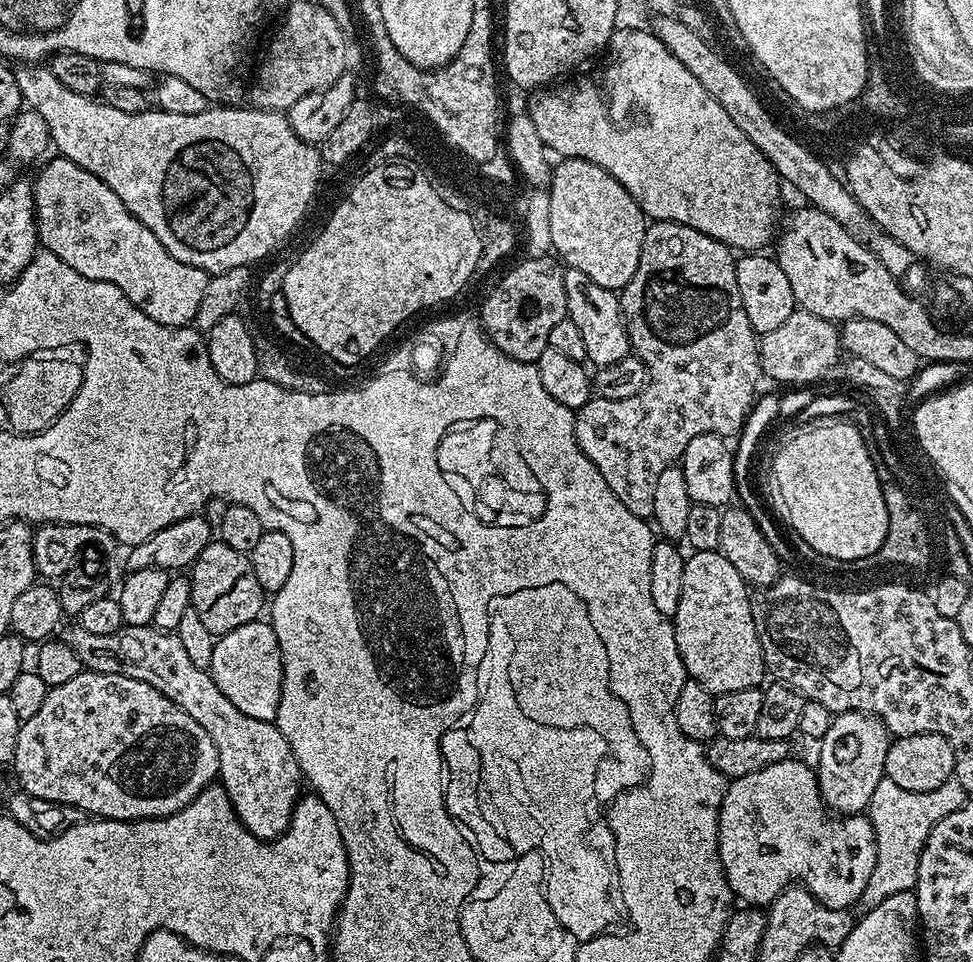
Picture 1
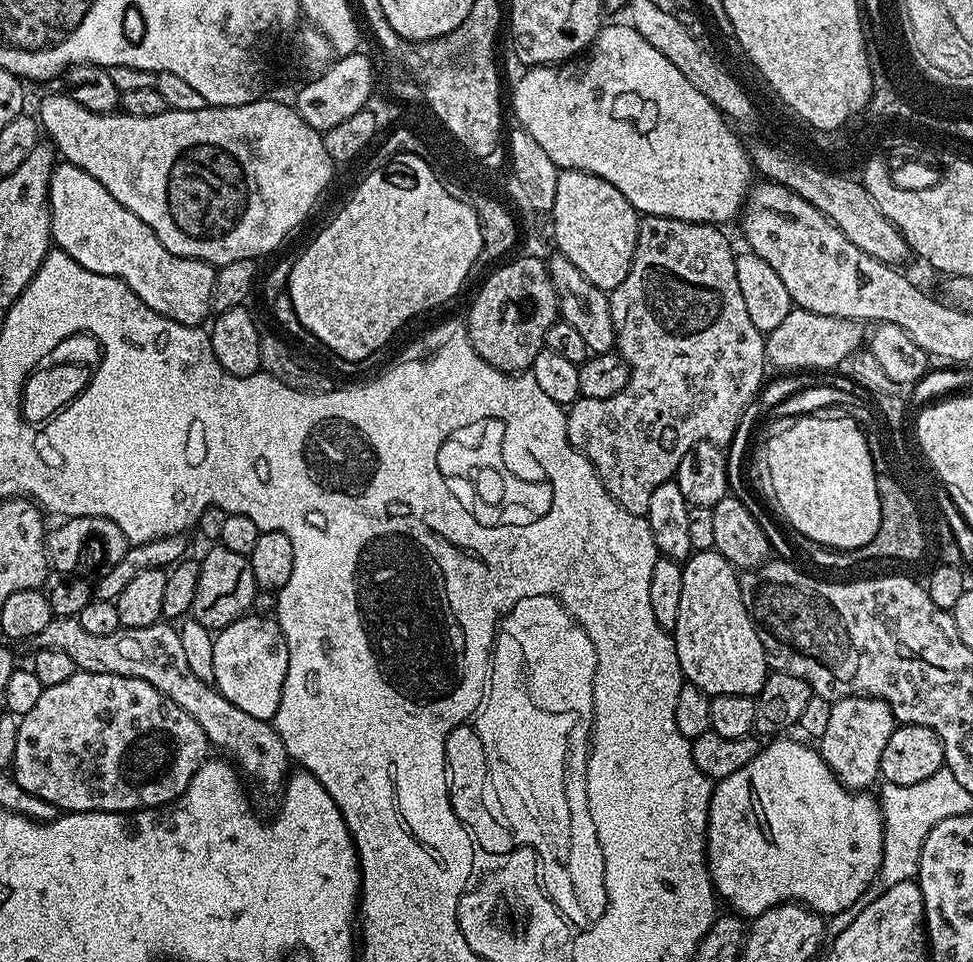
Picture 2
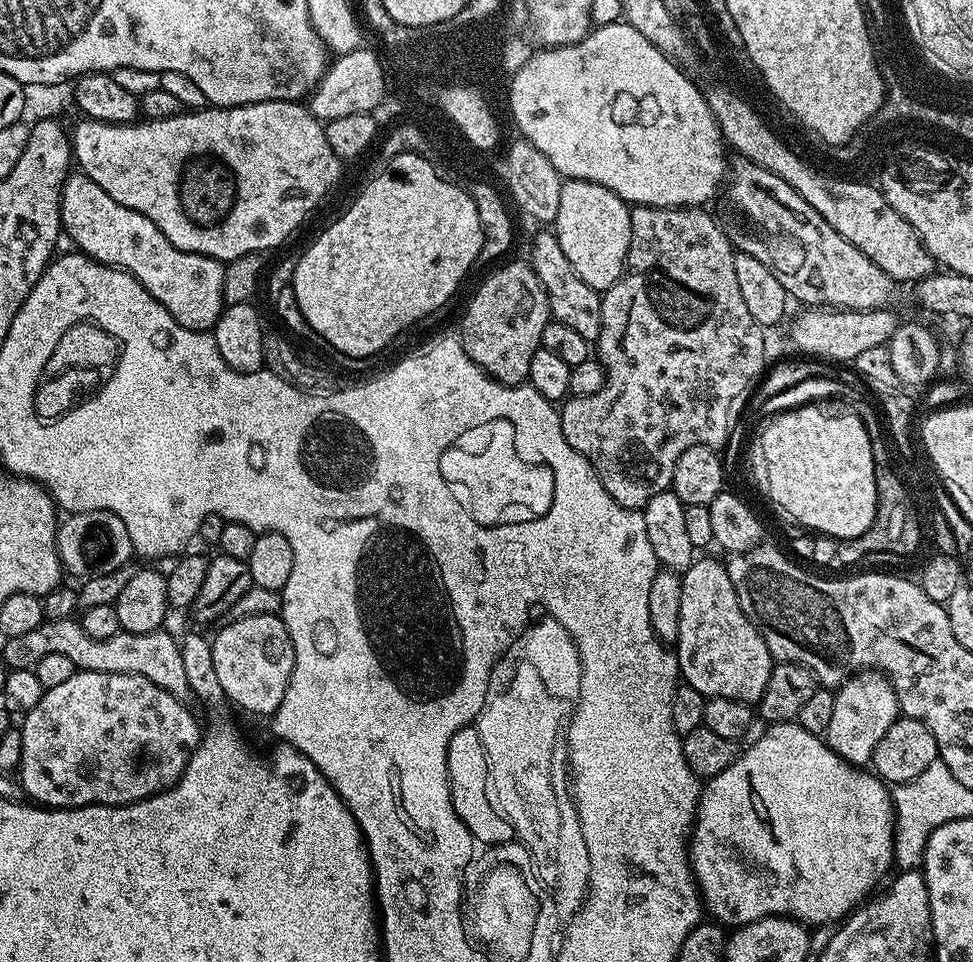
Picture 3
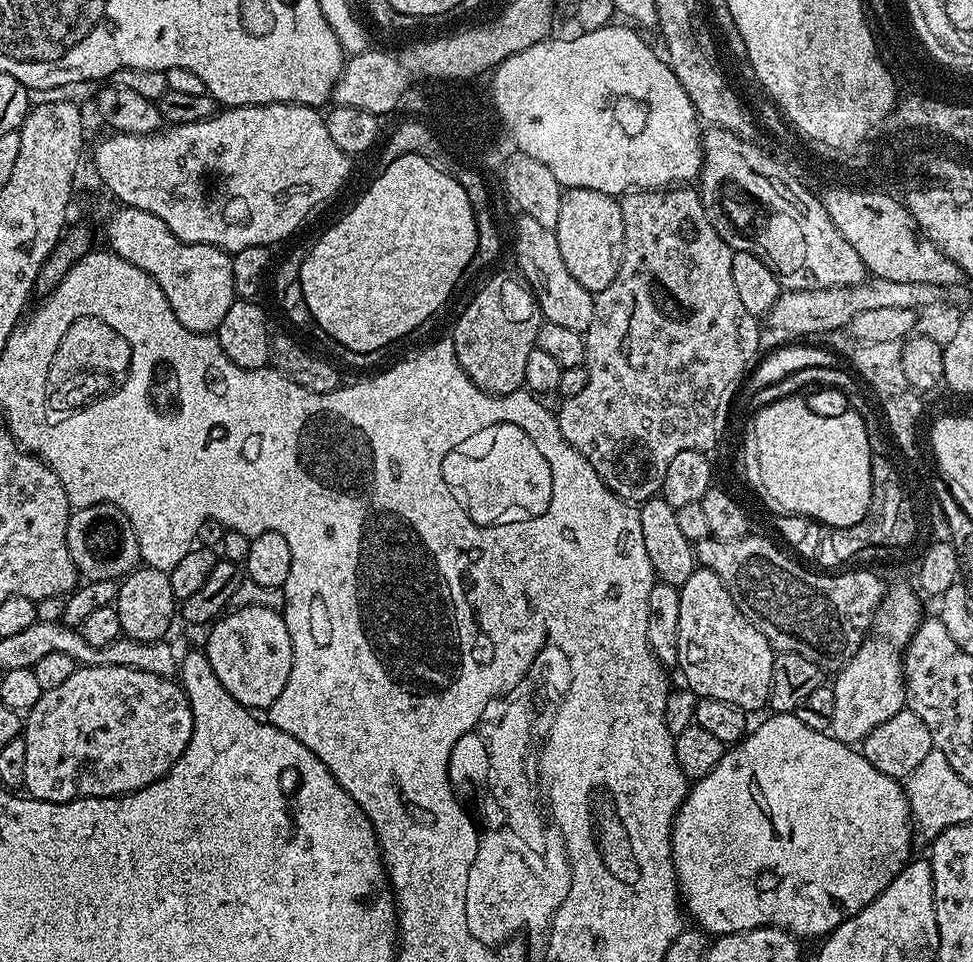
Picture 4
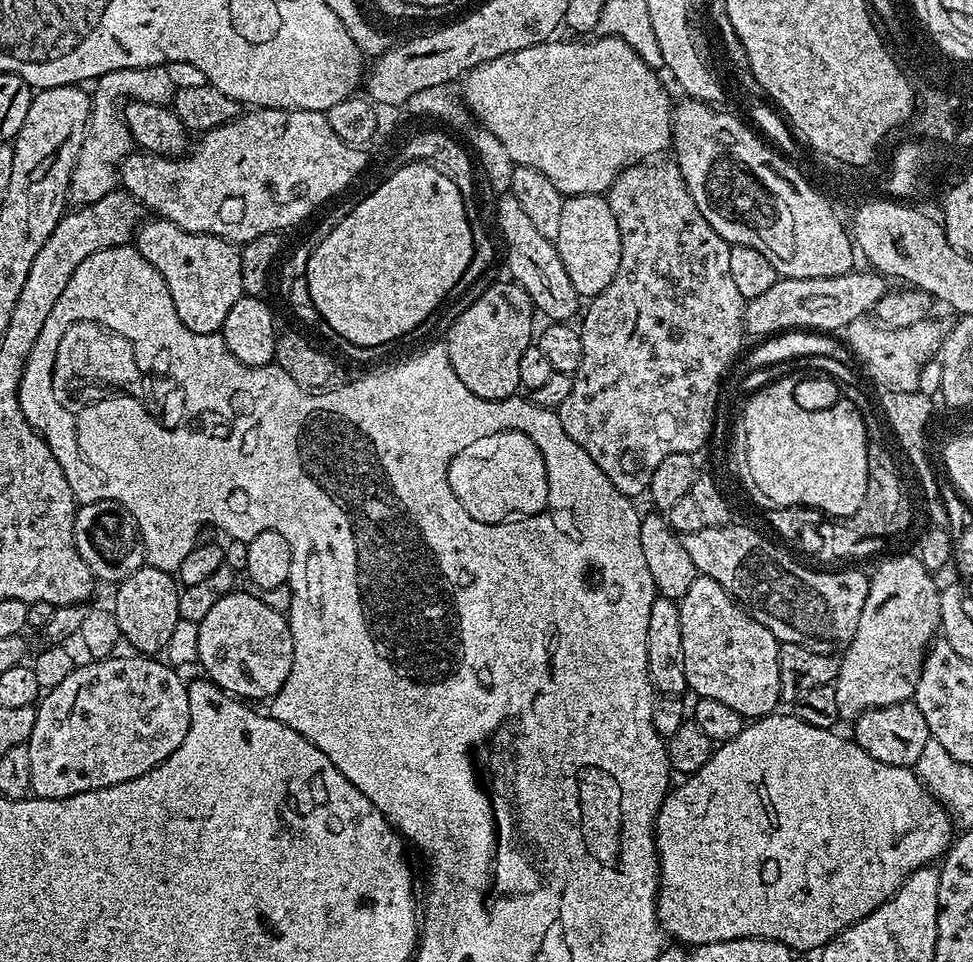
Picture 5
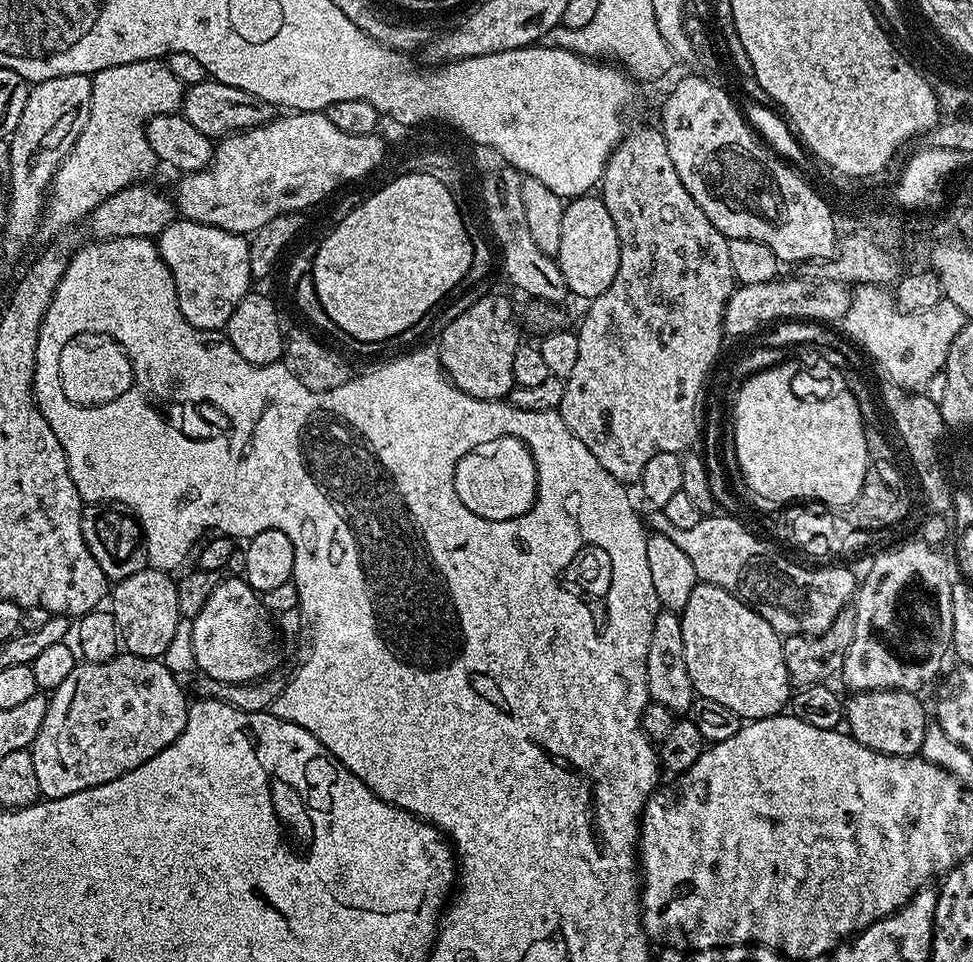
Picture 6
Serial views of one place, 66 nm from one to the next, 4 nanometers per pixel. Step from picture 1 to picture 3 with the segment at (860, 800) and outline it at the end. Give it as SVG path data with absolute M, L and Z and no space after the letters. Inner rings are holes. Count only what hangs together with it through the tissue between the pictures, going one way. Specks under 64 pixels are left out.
M861 670L834 692L834 714L826 733L826 742L847 764L864 766L874 754L874 746L882 742L882 734L901 715L894 686L879 670Z

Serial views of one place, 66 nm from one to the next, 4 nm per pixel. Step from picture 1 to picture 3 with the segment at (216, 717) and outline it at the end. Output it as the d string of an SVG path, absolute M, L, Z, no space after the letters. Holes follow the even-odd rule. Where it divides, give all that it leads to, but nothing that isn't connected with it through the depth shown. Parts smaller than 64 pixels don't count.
M79 619L49 620L39 624L34 630L26 634L9 636L3 641L3 663L9 669L35 669L42 658L49 654L66 654L70 662L74 662L77 670L82 672L101 672L102 674L138 674L142 678L150 678L154 686L162 686L178 699L187 701L193 695L190 682L186 682L186 669L182 663L182 644L179 639L168 633L168 630L134 634L121 630L114 634L114 638L90 638L86 630L82 630Z

